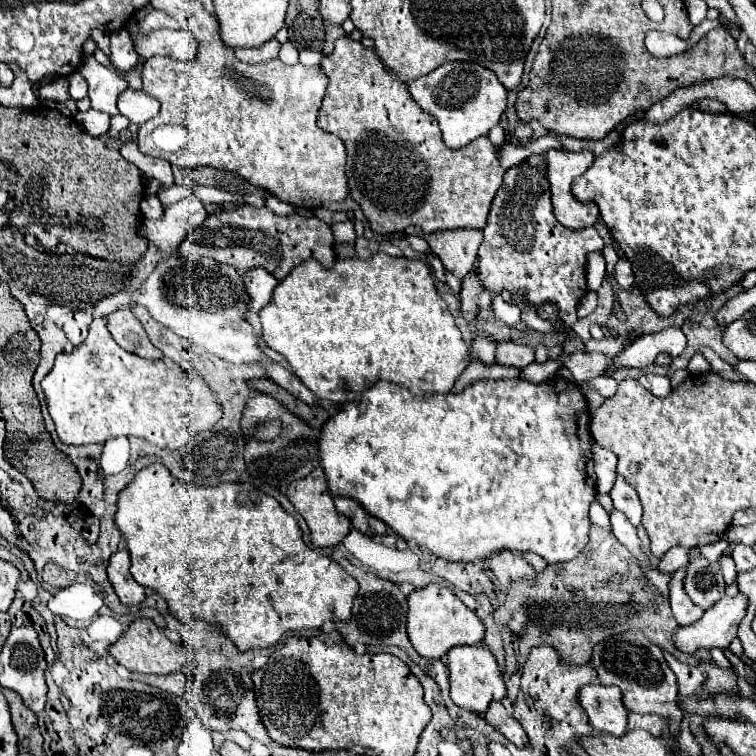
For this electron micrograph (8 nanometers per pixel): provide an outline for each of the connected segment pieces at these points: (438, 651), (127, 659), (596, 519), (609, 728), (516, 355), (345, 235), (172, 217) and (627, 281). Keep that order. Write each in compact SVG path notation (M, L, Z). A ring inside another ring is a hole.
M429 584L427 588L415 590L409 596L407 612L407 634L413 648L423 658L443 658L455 646L477 646L485 638L485 626L449 588Z
M137 618L131 622L129 630L109 648L117 664L125 666L129 672L139 674L175 674L179 672L189 658L189 650L183 642L171 642L165 632L151 618Z
M593 502L591 504L591 510L589 510L589 516L591 516L591 522L595 526L603 526L605 530L611 530L611 522L609 522L609 514L601 508L599 502Z
M589 684L579 692L579 704L585 708L589 722L597 732L623 736L627 732L627 708L617 686Z
M511 340L509 342L499 342L499 346L497 346L497 364L515 366L515 368L523 370L531 362L535 362L535 350L531 346L511 342Z
M341 222L341 224L333 224L331 226L333 234L337 240L341 242L355 242L355 228L353 222Z
M189 194L185 200L167 206L161 220L143 220L141 234L161 250L171 250L187 238L191 228L203 224L207 216L207 210L195 194Z
M621 258L621 260L615 264L615 278L617 278L617 282L619 282L625 290L631 290L631 288L635 286L635 278L633 278L629 260Z

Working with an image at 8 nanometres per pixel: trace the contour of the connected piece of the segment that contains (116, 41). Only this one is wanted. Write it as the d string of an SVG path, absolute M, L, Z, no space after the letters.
M125 28L111 34L111 62L115 70L131 70L137 64L137 52L131 46L131 36Z

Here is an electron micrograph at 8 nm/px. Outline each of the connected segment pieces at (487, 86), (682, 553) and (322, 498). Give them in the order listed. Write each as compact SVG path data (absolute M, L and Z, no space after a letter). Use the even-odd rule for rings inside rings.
M447 62L435 72L409 82L413 100L429 114L433 114L449 148L463 148L479 136L487 136L507 110L507 90L497 82L497 76L471 62Z
M673 546L673 548L661 558L661 562L659 562L657 568L659 568L661 572L671 572L671 570L675 570L675 568L687 564L687 562L689 562L689 550L683 548L683 546Z
M321 466L315 468L309 476L291 482L287 490L287 498L291 500L295 510L305 518L311 530L311 542L315 546L337 546L351 532L351 522L347 522L347 518L343 518L343 514L339 514L333 506L333 496L327 488L327 478Z

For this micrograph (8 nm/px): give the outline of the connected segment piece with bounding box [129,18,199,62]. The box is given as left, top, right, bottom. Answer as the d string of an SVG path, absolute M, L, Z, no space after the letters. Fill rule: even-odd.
M135 18L129 20L129 32L137 38L137 50L143 58L151 56L171 56L177 60L193 60L199 52L199 42L195 42L193 34L187 30L155 30L149 36L141 38Z

